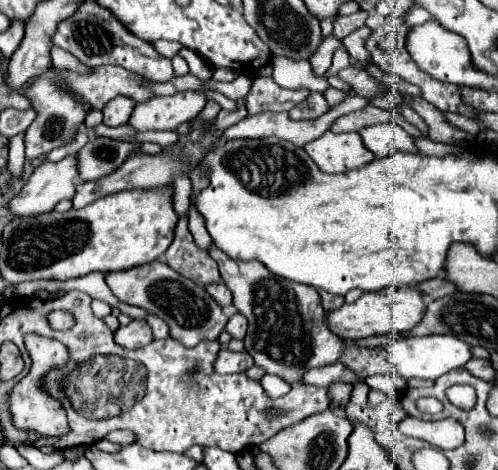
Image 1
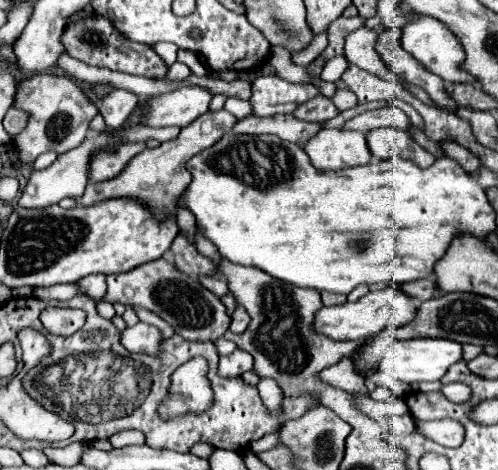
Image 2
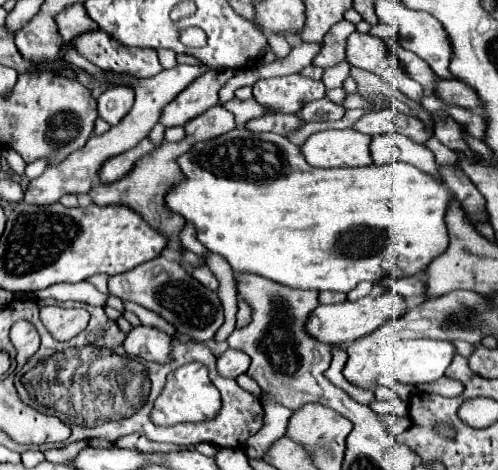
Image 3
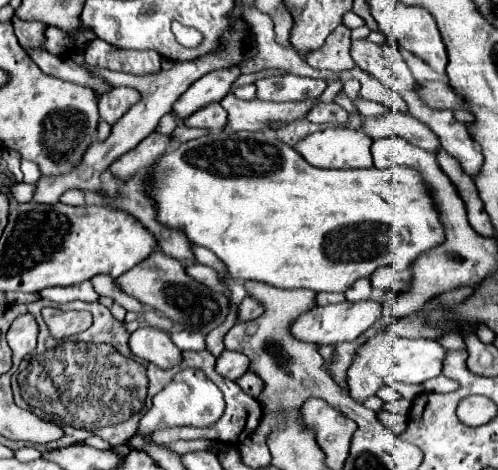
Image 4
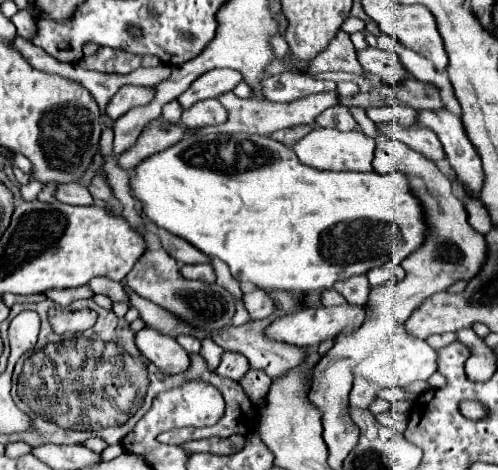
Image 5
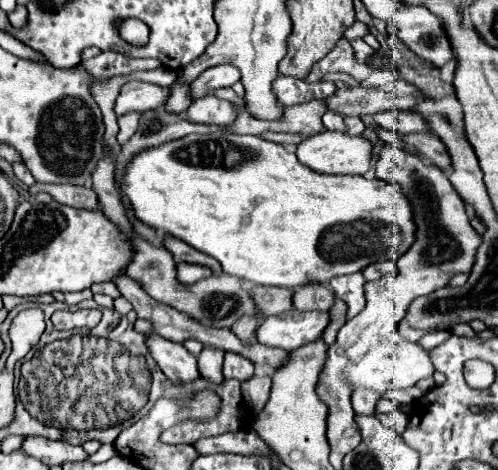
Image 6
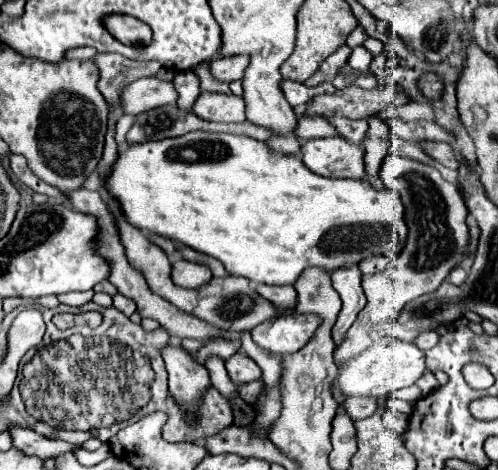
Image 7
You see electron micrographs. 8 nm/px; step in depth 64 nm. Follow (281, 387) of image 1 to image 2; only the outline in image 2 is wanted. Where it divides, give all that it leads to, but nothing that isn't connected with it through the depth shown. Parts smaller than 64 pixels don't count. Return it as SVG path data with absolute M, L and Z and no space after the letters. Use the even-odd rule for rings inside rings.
M260 380L258 390L260 390L260 396L262 396L262 402L264 402L272 412L278 412L284 394L280 392L280 386L276 386L276 380Z

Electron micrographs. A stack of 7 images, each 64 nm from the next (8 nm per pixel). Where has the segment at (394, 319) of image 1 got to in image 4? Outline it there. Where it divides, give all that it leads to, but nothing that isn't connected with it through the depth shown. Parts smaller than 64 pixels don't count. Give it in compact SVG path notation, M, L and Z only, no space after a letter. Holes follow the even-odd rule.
M362 300L362 302L340 302L332 306L314 306L310 312L302 314L292 324L292 334L298 340L312 342L312 344L340 344L340 342L352 342L358 336L362 336L378 318L382 316L382 304L374 300Z

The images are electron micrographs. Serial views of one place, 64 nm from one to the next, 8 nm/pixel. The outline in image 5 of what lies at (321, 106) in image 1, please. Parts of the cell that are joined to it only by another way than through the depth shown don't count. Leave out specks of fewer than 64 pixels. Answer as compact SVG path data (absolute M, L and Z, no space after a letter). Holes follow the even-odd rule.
M336 104L326 108L320 116L316 116L316 124L324 126L324 128L336 128L336 130L356 130L356 122L352 118L352 114L348 112L348 108Z

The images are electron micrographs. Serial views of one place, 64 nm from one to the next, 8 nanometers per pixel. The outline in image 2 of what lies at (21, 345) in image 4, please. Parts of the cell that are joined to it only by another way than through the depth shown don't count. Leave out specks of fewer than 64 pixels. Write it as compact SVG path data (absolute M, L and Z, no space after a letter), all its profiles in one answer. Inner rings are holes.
M20 330L18 334L18 340L22 344L22 350L24 350L24 362L26 362L26 372L32 368L30 360L44 360L46 356L50 356L52 352L52 346L50 342L46 340L44 334L36 332L36 330Z

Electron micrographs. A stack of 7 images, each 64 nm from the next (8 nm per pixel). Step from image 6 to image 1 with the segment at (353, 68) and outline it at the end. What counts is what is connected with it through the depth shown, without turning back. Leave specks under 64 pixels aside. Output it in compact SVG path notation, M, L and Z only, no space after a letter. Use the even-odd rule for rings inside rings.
M358 10L350 16L338 16L336 22L334 22L334 36L338 36L338 38L348 36L350 32L362 28L366 18L368 18L368 12L364 12L364 10Z

